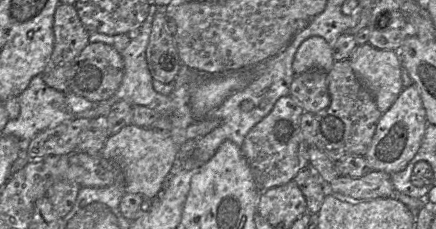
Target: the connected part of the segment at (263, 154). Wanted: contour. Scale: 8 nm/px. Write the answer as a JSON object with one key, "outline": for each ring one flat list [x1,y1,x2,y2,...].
{"outline":[[291,95,283,96,276,101,271,112,245,136,241,151,260,193,293,181,300,170,309,166,309,145,300,130,300,117,304,112]]}

